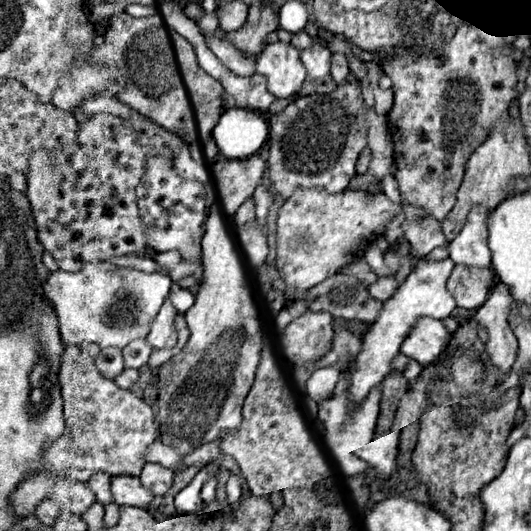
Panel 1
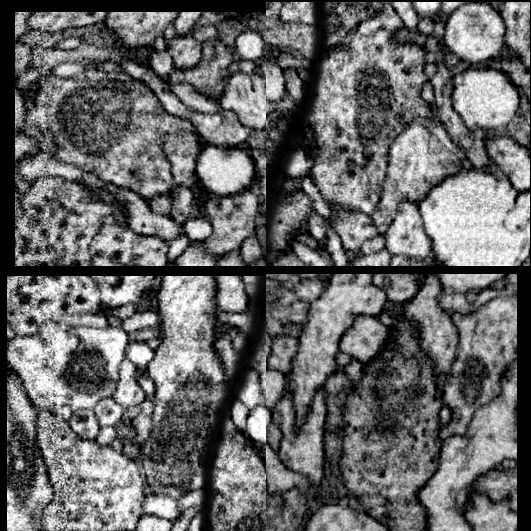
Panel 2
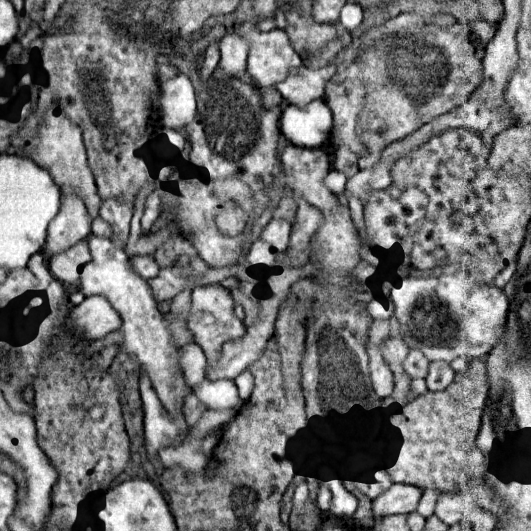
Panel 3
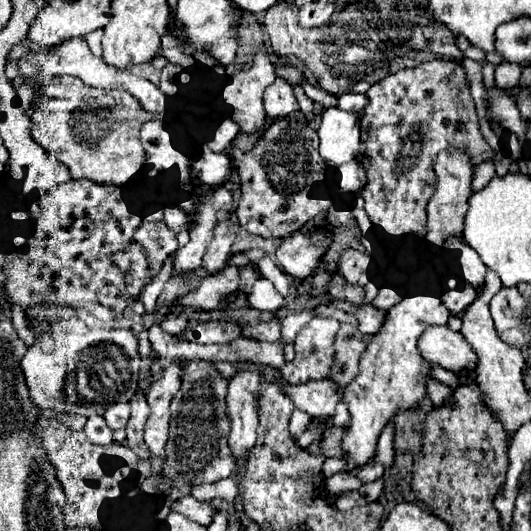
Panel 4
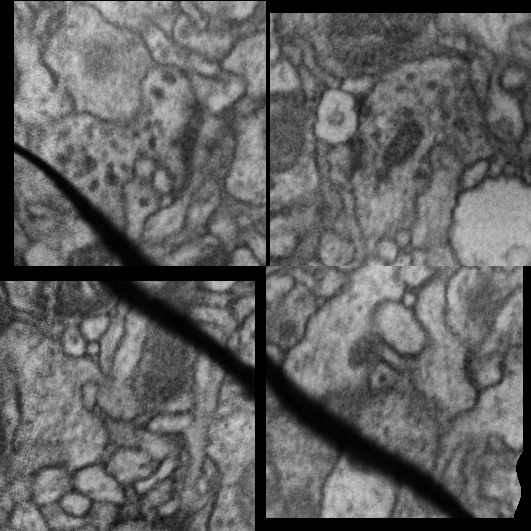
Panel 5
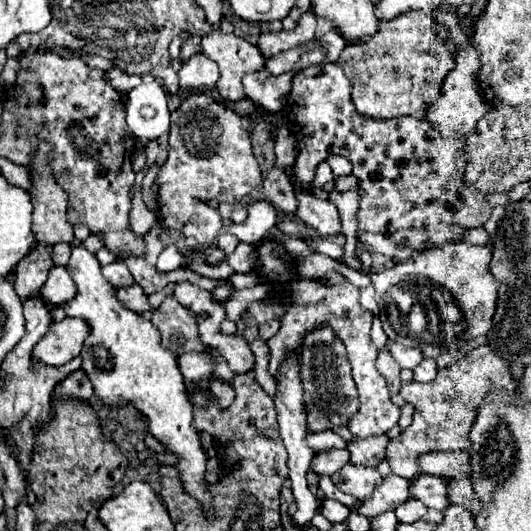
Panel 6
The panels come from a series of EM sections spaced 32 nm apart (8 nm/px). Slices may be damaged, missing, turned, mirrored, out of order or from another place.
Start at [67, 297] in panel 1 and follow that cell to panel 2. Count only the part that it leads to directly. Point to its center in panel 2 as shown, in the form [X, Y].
[39, 362]

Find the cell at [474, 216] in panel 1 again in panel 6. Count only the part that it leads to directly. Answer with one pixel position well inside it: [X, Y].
[31, 272]

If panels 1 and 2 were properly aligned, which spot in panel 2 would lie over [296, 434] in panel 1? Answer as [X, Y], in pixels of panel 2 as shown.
[235, 464]

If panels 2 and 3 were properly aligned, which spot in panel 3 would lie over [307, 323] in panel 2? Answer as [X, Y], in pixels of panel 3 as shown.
[151, 299]

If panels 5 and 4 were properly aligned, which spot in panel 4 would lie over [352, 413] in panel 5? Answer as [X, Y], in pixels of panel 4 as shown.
[422, 430]

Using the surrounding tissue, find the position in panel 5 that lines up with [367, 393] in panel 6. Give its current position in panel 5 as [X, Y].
[129, 370]

